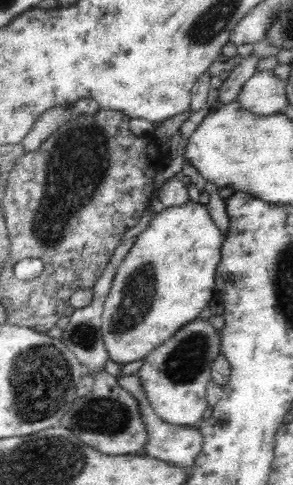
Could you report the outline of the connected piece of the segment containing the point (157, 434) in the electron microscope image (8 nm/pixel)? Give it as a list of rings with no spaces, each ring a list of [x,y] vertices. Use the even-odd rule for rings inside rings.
[[[138,374],[120,377],[118,378],[118,383],[130,392],[132,396],[136,397],[136,401],[140,405],[140,414],[142,419],[144,419],[146,431],[148,431],[148,440],[146,440],[143,448],[145,455],[156,460],[162,460],[168,464],[173,464],[178,468],[191,468],[191,466],[194,466],[194,462],[196,462],[196,458],[203,447],[203,434],[199,431],[198,427],[174,426],[162,421],[155,413],[155,410],[148,404],[147,396],[145,396],[140,386]]]

